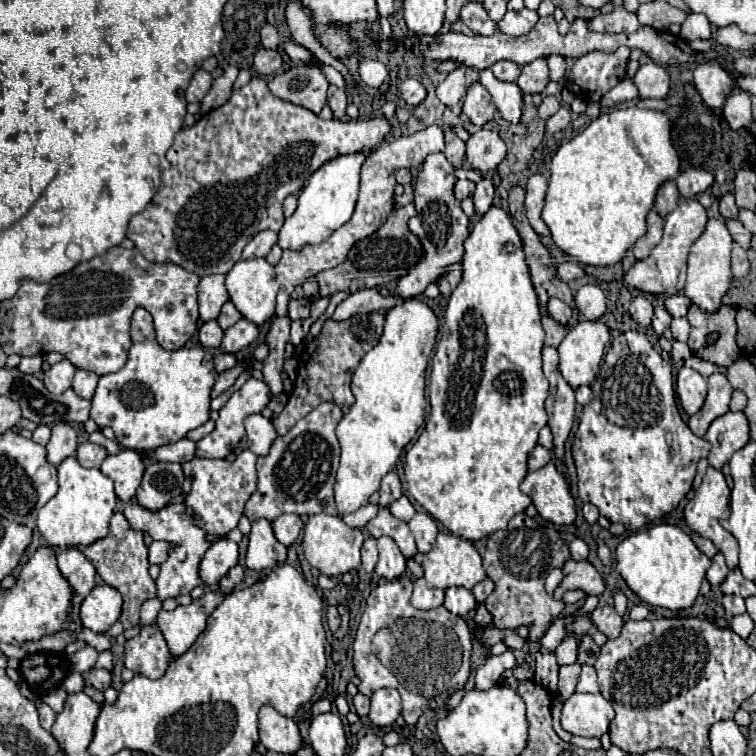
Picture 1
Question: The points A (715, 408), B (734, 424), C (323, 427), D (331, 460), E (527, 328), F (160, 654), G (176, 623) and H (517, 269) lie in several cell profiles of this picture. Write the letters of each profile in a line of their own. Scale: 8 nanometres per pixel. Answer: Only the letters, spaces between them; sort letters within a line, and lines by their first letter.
A
B
C D
E H
F
G

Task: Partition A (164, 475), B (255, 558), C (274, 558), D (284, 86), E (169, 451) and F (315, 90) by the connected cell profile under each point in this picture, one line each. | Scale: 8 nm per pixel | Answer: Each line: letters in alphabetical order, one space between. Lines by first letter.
A
B C
D F
E

